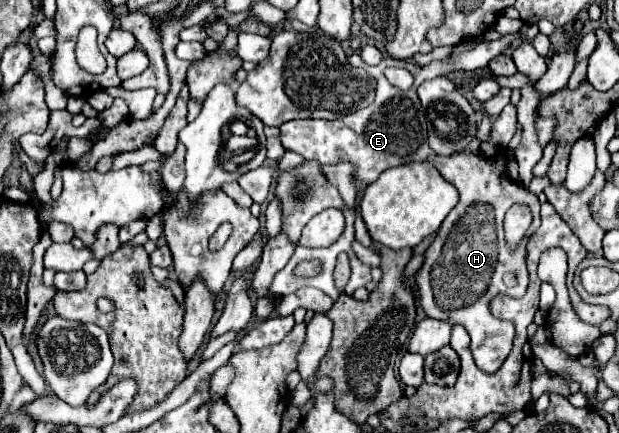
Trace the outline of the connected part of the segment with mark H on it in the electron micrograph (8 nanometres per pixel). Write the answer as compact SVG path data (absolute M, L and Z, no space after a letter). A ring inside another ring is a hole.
M484 116L478 126L478 136L468 150L450 158L434 158L434 166L450 184L456 186L460 200L442 222L440 232L426 250L426 260L416 276L426 316L448 324L462 324L470 334L470 350L476 365L489 374L502 366L514 340L514 324L494 318L490 312L490 302L498 294L522 298L526 292L527 237L540 226L540 202L528 188L506 178L506 162L498 162L502 150L490 142L490 126L492 120ZM512 204L530 206L534 216L525 240L519 243L514 254L506 248L502 228L504 214Z

